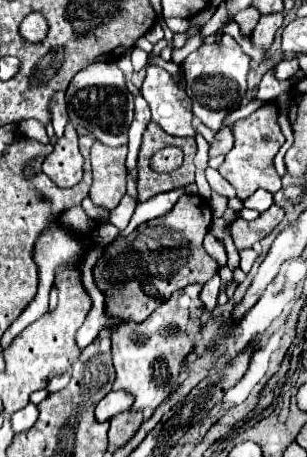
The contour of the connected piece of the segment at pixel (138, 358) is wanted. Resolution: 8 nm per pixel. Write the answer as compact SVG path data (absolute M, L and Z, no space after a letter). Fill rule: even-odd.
M84 278L84 284L92 296L92 310L86 316L86 322L76 334L76 342L80 349L86 348L90 340L98 336L100 330L112 326L112 356L116 368L116 384L114 390L128 390L136 396L134 410L150 408L154 410L160 406L176 388L178 374L182 372L184 358L192 350L192 338L200 332L200 316L202 316L202 302L198 298L202 284L186 286L172 294L160 308L154 310L144 322L120 322L120 318L112 318L106 314L106 294L96 286L94 280Z

